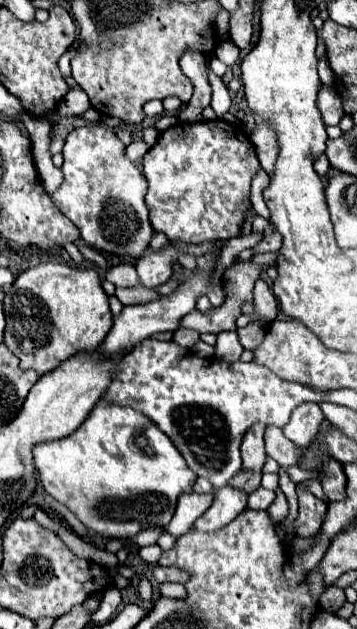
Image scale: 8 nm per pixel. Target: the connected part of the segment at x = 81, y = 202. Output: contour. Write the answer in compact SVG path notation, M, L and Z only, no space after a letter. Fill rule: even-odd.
M87 125L73 129L63 147L63 185L51 195L53 203L73 221L87 245L139 257L153 237L149 213L145 207L147 181L125 157L125 145L117 135L103 125Z

